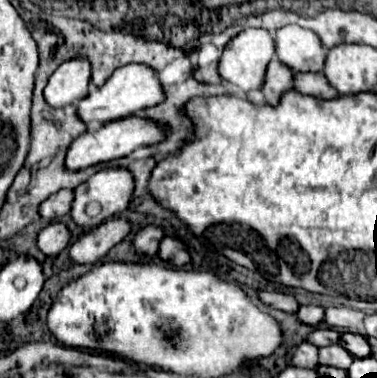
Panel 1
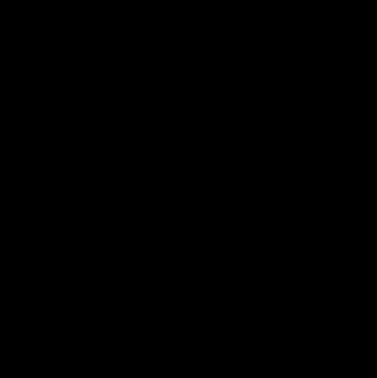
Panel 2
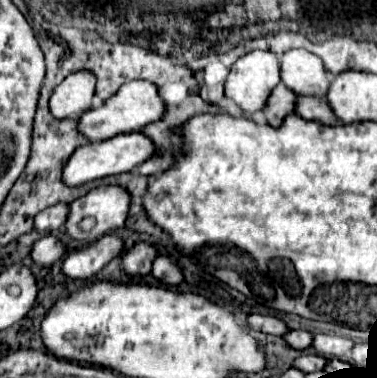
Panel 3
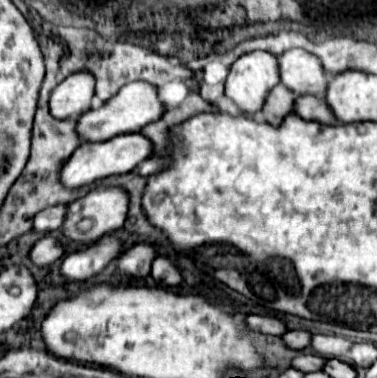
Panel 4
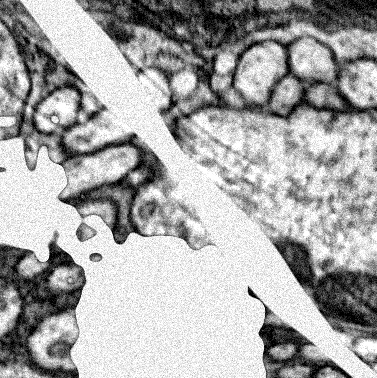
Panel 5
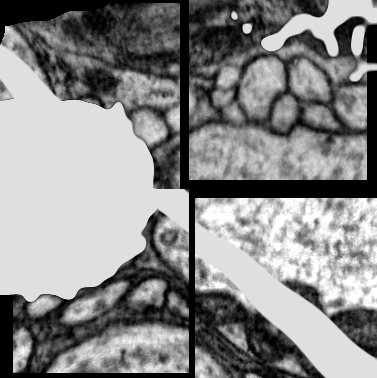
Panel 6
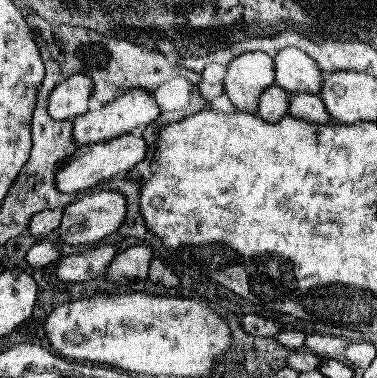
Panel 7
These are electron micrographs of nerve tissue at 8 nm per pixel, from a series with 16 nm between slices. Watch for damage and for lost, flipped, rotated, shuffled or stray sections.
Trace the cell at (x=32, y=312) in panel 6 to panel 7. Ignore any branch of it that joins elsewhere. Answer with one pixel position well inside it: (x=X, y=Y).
(x=42, y=254)

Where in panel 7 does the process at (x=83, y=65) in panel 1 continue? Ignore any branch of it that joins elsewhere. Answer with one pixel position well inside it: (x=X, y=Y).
(x=68, y=102)

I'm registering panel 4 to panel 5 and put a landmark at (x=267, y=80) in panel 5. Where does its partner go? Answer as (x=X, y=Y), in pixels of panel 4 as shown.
(x=258, y=89)

